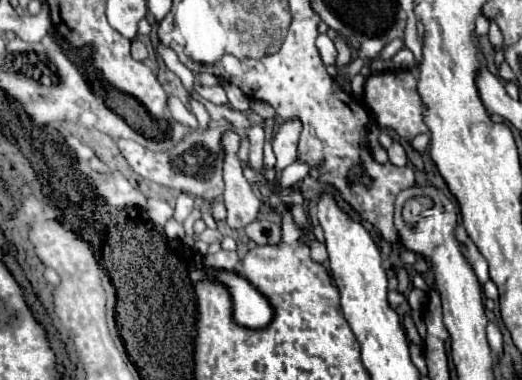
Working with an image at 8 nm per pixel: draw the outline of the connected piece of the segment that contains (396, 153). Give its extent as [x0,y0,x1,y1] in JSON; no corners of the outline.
[388,142,406,166]

